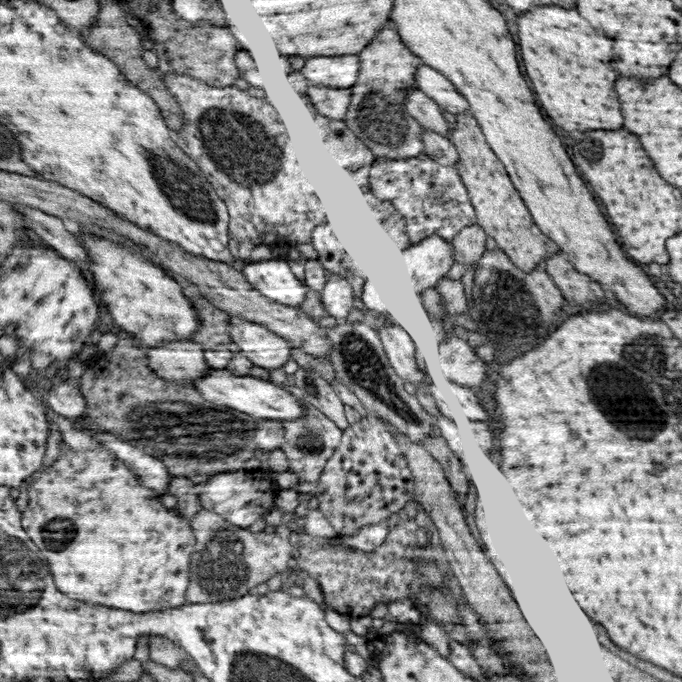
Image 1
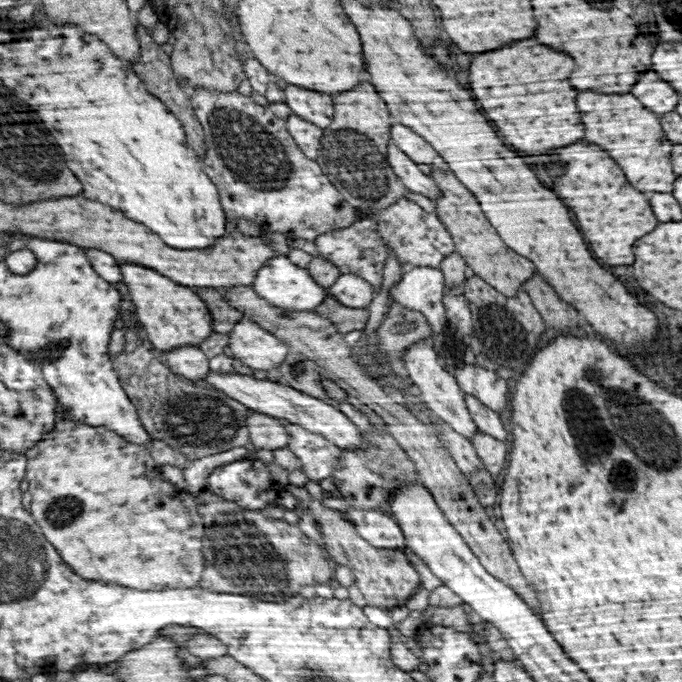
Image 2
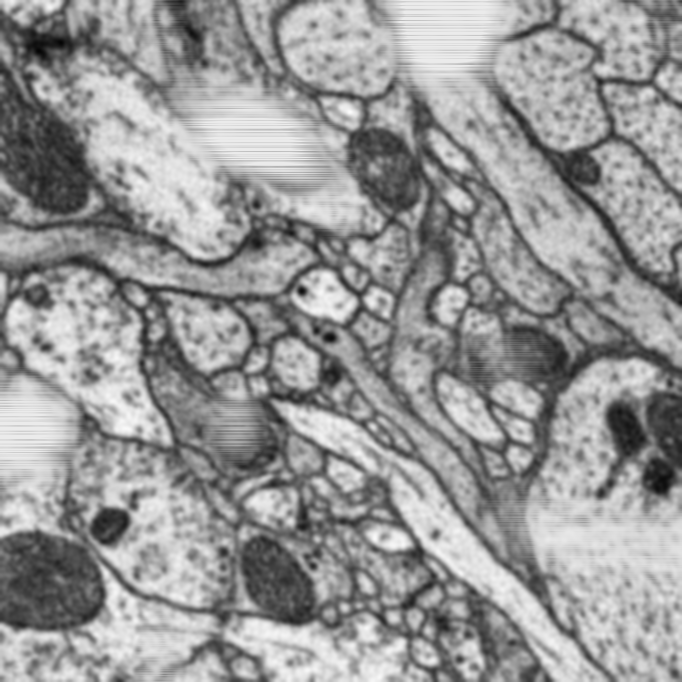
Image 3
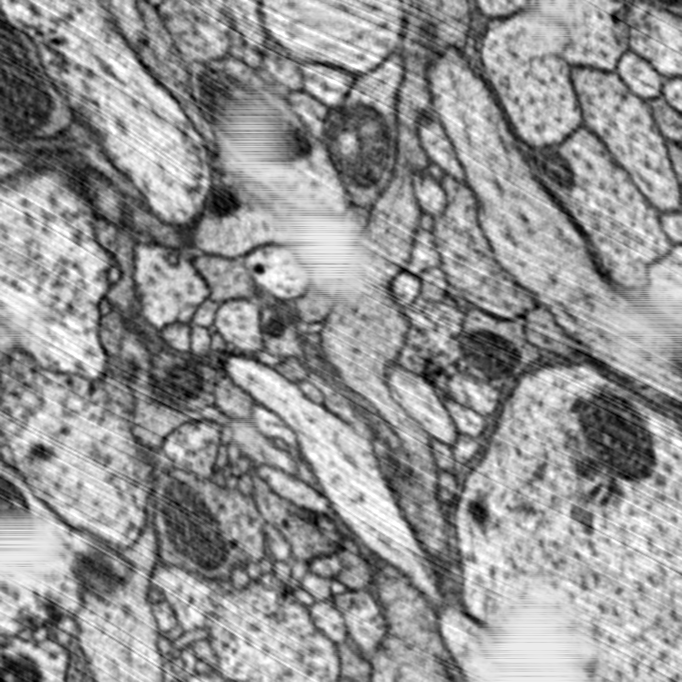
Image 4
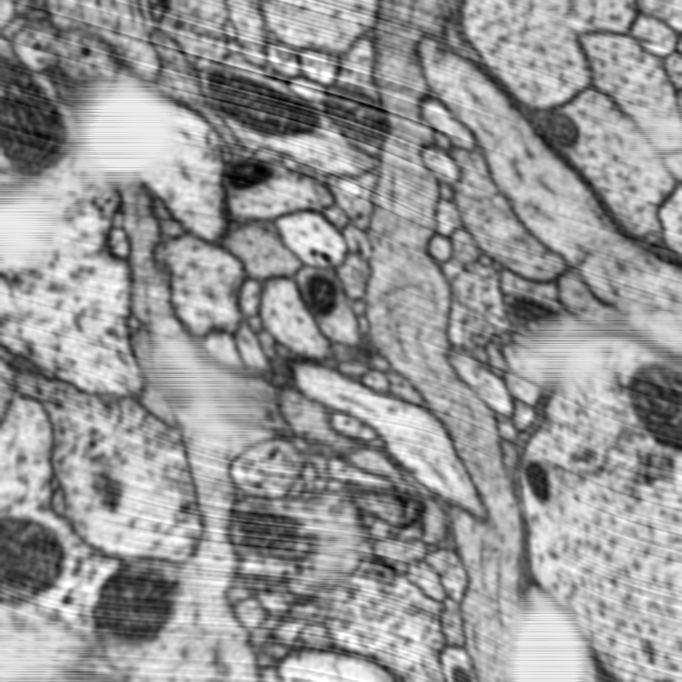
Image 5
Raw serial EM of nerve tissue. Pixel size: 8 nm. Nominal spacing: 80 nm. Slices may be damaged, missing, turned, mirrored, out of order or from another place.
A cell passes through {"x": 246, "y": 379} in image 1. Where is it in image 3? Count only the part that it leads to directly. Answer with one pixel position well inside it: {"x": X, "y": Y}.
{"x": 413, "y": 492}

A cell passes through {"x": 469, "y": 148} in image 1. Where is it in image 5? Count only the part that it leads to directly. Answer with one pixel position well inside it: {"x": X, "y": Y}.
{"x": 490, "y": 222}

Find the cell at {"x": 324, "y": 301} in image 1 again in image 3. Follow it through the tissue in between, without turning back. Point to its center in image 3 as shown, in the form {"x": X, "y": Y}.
{"x": 376, "y": 300}

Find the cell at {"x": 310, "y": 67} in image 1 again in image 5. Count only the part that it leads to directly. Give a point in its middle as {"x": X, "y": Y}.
{"x": 322, "y": 68}

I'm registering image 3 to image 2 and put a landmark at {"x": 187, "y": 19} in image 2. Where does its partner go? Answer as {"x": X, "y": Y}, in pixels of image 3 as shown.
{"x": 214, "y": 32}

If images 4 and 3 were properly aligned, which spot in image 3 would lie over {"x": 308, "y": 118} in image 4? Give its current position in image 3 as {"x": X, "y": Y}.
{"x": 336, "y": 149}

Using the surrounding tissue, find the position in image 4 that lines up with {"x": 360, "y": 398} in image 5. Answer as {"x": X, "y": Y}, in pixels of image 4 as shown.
{"x": 290, "y": 402}

